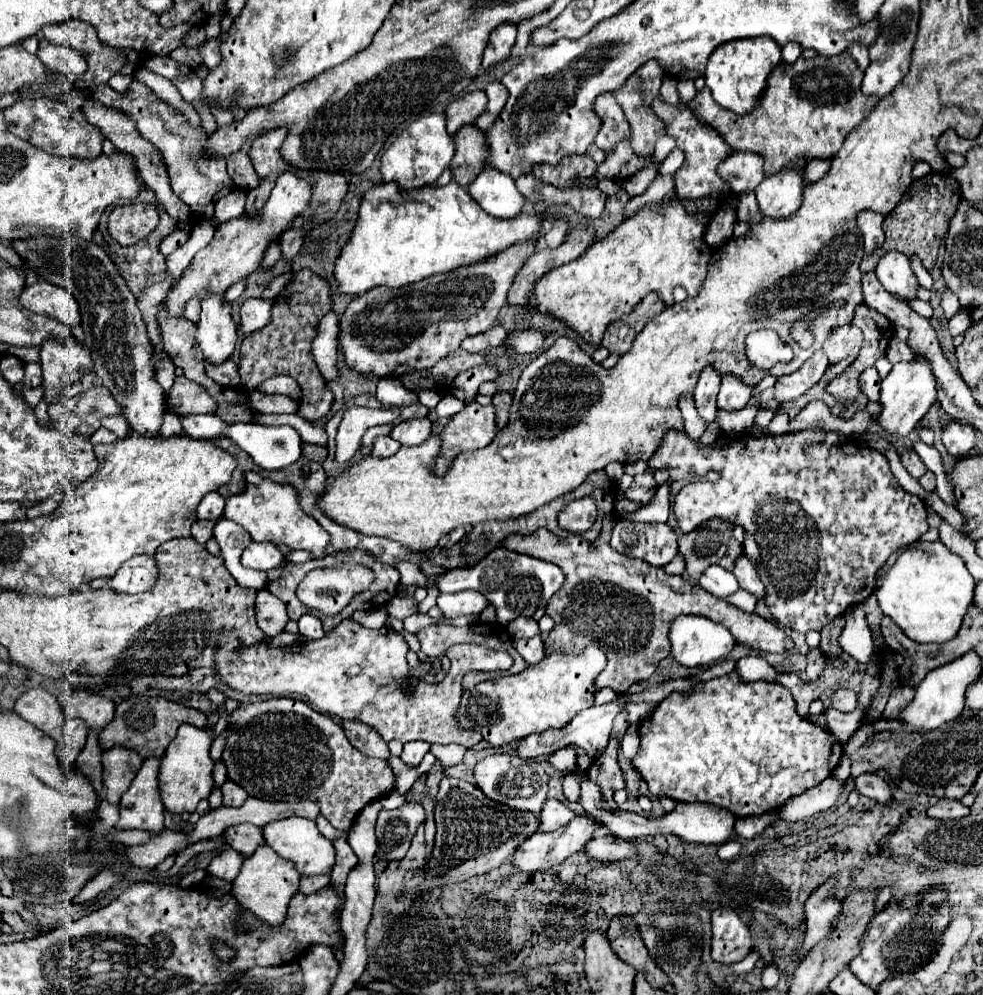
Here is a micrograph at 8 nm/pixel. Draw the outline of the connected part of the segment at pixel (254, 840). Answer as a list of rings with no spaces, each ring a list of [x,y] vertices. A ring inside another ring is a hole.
[[[241,823],[237,827],[229,827],[225,831],[225,837],[227,837],[227,843],[237,853],[241,853],[245,859],[251,857],[255,853],[255,849],[261,847],[261,843],[265,845],[263,831],[259,827],[255,827],[255,825],[249,825],[249,823]]]

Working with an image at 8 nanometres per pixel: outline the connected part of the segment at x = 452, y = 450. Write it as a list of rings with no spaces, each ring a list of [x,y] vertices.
[[[467,403],[461,413],[449,419],[449,423],[439,433],[441,439],[441,451],[435,459],[433,473],[445,475],[449,463],[463,453],[487,447],[497,433],[495,425],[495,411],[493,405],[479,405],[479,403]]]

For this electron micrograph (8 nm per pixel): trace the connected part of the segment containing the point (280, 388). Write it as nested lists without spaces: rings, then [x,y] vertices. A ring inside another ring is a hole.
[[[285,375],[265,379],[265,381],[259,383],[255,389],[257,389],[257,391],[263,391],[263,393],[269,393],[269,395],[275,395],[275,393],[289,395],[291,399],[299,401],[299,387],[297,387],[297,381],[291,379],[291,377],[285,377]]]

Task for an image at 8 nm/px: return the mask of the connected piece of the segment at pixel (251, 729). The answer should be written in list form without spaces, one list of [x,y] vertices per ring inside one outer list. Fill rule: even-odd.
[[[267,699],[267,701],[261,701],[261,703],[249,703],[249,705],[241,705],[237,707],[231,715],[229,715],[229,737],[225,741],[225,749],[223,749],[223,763],[227,765],[227,777],[233,779],[239,787],[243,787],[249,797],[257,797],[257,799],[263,799],[263,801],[305,801],[305,799],[315,799],[319,801],[319,807],[321,807],[321,815],[337,829],[337,831],[349,831],[359,815],[359,811],[369,805],[371,801],[377,801],[385,795],[389,795],[395,787],[395,775],[391,771],[391,767],[383,761],[383,759],[373,759],[373,757],[367,757],[363,753],[359,753],[345,737],[343,733],[343,727],[337,725],[333,721],[333,717],[329,715],[323,715],[323,713],[317,713],[313,711],[307,703],[303,701],[295,701],[295,699]]]

